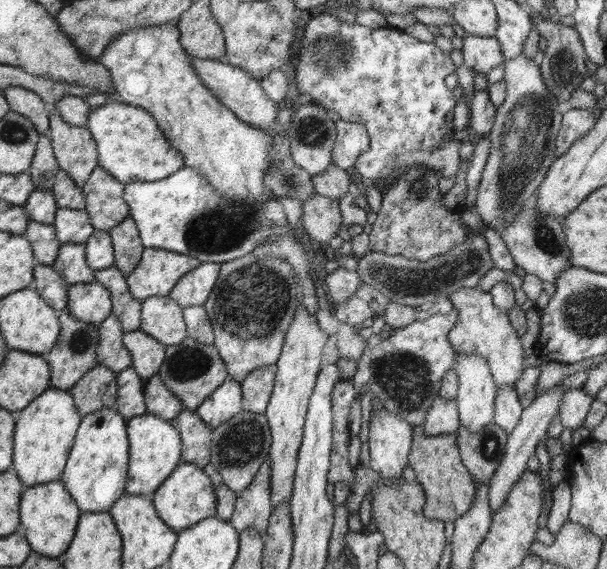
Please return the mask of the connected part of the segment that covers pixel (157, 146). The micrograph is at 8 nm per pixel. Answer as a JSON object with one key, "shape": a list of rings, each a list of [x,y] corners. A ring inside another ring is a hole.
{"shape":[[[110,99],[99,107],[93,107],[86,128],[97,144],[98,165],[124,184],[159,181],[184,167],[183,154],[169,146],[165,133],[146,109]]]}

